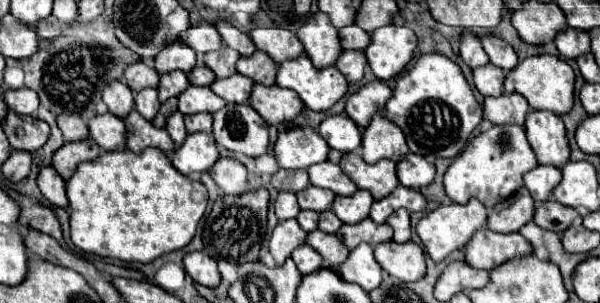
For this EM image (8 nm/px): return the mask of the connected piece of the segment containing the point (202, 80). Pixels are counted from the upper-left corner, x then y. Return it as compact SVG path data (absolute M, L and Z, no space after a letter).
M201 66L201 68L193 68L189 74L189 82L195 86L211 86L211 82L215 80L215 74L211 68Z

